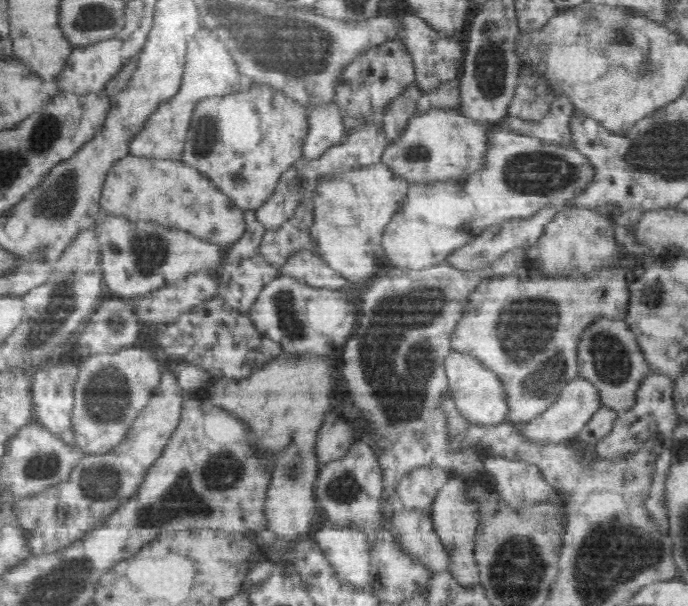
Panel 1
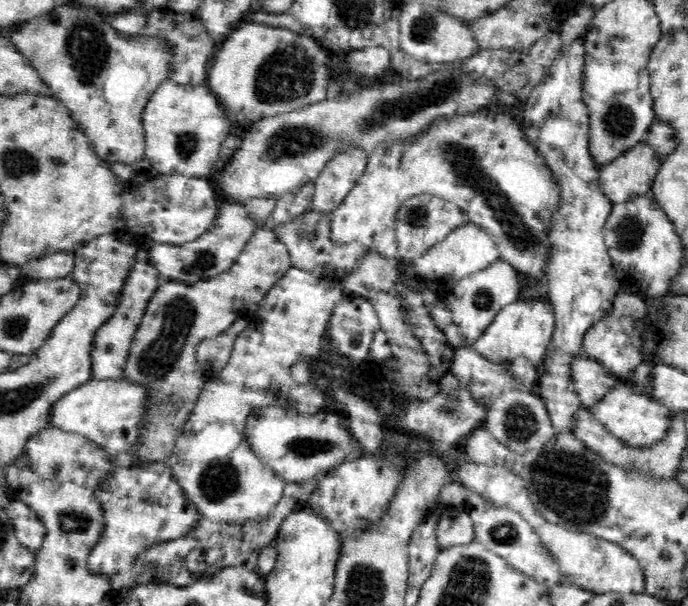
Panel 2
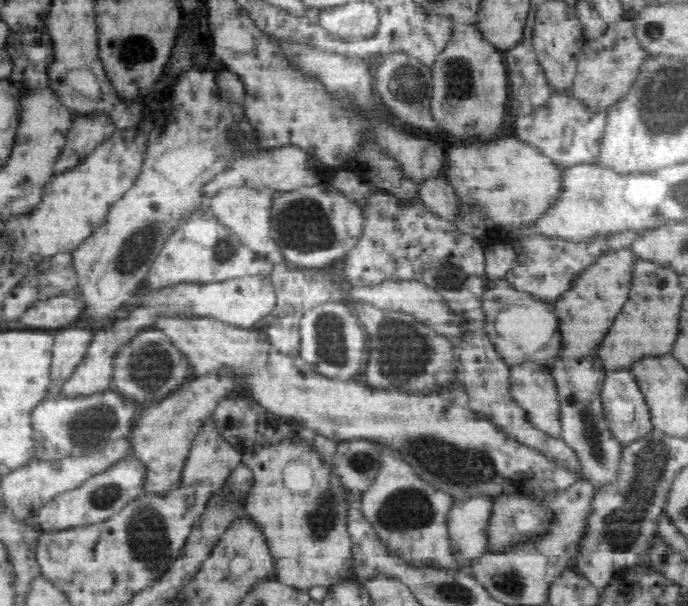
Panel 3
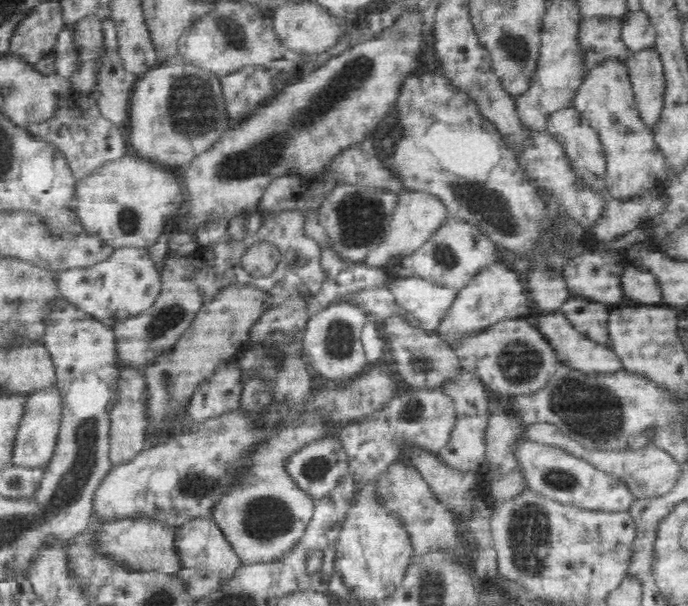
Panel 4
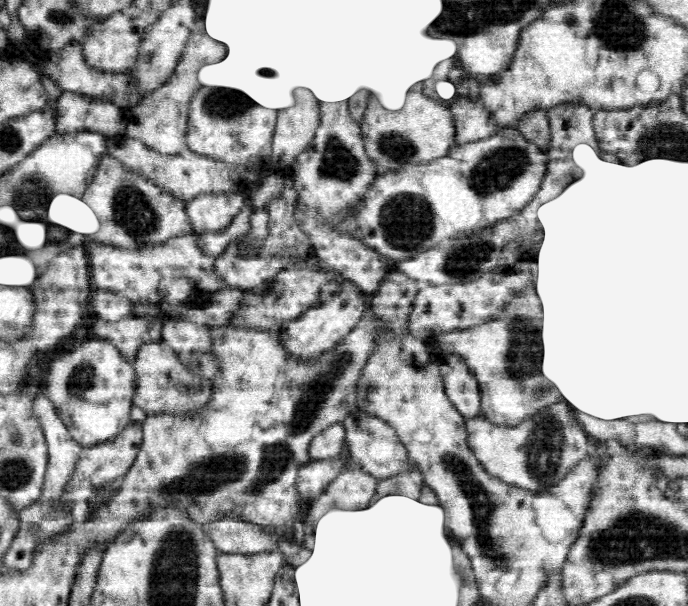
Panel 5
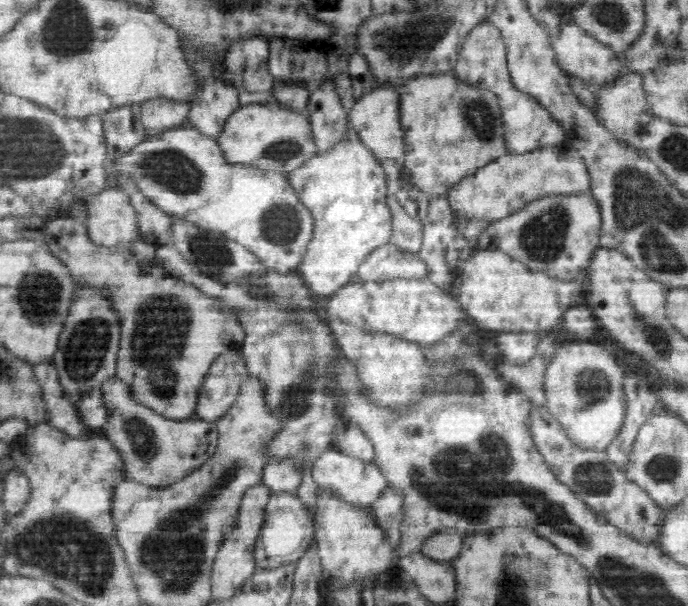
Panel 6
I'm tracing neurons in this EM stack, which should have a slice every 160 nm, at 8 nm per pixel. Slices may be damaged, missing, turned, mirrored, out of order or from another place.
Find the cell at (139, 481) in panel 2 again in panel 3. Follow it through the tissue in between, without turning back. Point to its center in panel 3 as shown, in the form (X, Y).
(466, 518)

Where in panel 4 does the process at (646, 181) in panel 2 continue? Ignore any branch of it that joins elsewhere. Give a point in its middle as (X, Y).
(561, 68)

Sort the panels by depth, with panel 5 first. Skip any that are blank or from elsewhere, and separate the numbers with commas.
5, 6, 1, 3, 4, 2

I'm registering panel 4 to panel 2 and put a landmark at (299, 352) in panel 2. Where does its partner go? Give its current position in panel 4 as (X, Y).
(293, 380)

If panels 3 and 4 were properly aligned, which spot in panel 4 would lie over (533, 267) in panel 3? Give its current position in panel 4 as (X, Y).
(129, 281)

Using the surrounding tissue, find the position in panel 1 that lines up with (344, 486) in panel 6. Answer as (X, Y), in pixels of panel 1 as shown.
(343, 486)

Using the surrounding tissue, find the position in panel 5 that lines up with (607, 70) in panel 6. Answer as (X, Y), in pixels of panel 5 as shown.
(80, 70)

